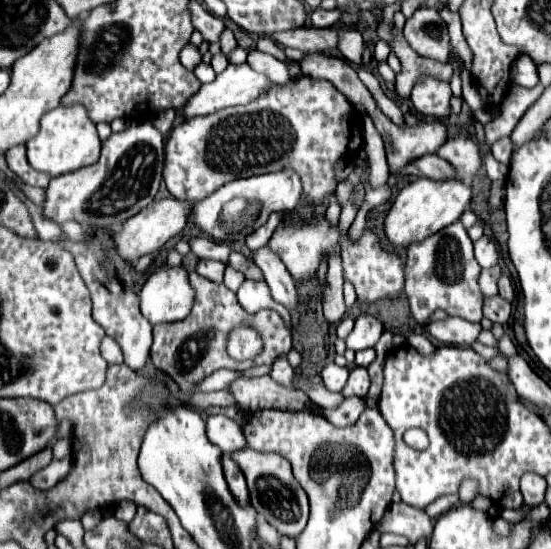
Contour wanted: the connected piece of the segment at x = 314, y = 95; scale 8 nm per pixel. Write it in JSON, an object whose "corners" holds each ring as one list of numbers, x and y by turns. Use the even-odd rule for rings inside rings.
{"corners":[[305,76,299,80,291,80,287,86,275,84,267,94,255,98,247,106,223,108,209,116,187,118,179,126,175,126,165,144,163,180,167,184,167,190,175,198,201,202,203,198,207,198,209,194,213,194,217,188,221,188,231,180,293,168,301,176,303,194,311,198,311,202,319,202,321,198,331,194,331,190,335,190,337,186,333,178,333,166,337,158,341,156,351,158,359,152,361,146,363,146,361,122,357,120,355,108,329,82,319,82]]}

